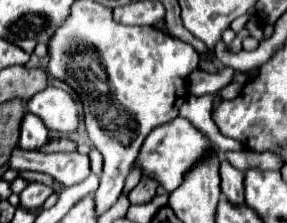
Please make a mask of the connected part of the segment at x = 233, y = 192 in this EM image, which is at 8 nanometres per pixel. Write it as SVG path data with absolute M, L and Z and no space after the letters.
M223 160L223 164L221 164L221 190L223 190L223 196L227 200L231 200L231 204L235 204L235 206L245 204L243 180L245 180L243 172Z

